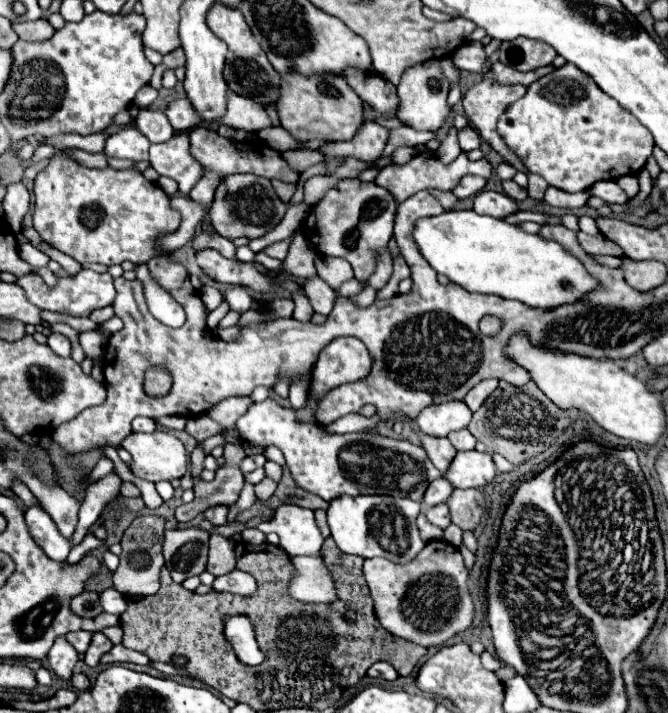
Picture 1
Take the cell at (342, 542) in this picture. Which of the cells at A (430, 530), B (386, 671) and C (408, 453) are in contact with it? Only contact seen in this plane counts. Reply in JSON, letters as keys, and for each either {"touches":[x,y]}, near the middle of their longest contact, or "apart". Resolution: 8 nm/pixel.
{"A":{"touches":[417,527]},"B":"apart","C":{"touches":[377,494]}}

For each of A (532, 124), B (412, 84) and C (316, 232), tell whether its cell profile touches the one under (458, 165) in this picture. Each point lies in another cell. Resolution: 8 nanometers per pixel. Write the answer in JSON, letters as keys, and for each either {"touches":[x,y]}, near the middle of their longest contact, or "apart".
{"A":"apart","B":"apart","C":{"touches":[388,190]}}

